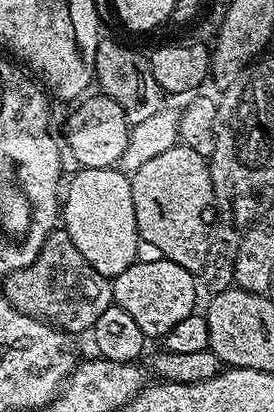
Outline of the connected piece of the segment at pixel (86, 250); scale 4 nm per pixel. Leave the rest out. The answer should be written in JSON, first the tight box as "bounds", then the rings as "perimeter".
{"bounds":[60,168,140,279],"perimeter":[[[82,168],[64,190],[60,222],[80,248],[80,256],[105,278],[113,279],[133,262],[139,261],[140,239],[136,228],[136,208],[132,208],[130,179],[118,168]]]}

